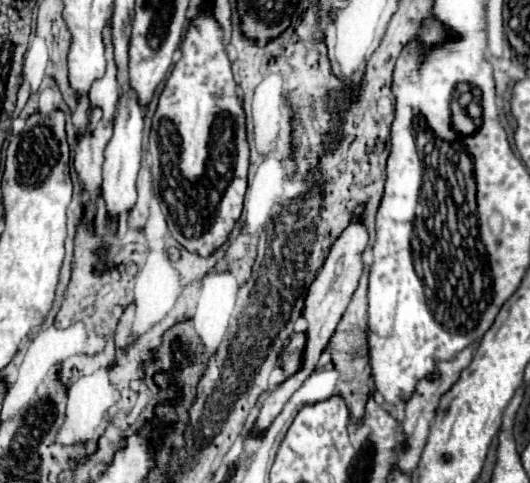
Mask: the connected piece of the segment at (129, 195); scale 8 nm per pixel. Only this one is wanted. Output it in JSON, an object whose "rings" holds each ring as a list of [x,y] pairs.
{"rings":[[[128,90],[128,96],[120,96],[116,118],[114,118],[114,136],[108,142],[104,152],[104,182],[102,196],[108,218],[120,218],[124,212],[130,212],[136,204],[136,176],[140,170],[140,154],[142,154],[142,128],[144,114],[140,112],[140,104],[136,104],[136,92]]]}

